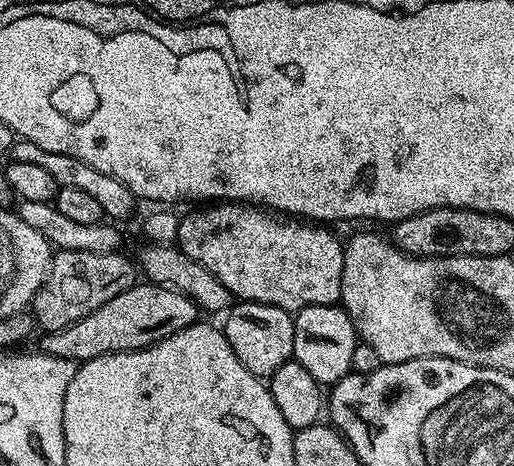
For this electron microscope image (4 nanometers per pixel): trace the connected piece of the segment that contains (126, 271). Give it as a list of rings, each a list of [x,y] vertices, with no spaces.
[[[63,249],[54,252],[51,257],[51,268],[41,284],[41,290],[33,296],[31,312],[36,324],[42,330],[54,333],[67,328],[71,323],[83,319],[95,307],[103,307],[107,299],[115,299],[123,291],[127,291],[138,280],[139,273],[124,257],[124,252],[116,253],[84,253]]]

